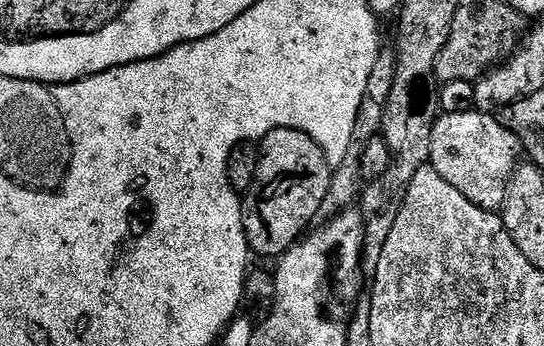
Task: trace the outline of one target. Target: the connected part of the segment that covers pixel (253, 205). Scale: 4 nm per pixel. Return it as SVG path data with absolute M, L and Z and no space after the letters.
M272 130L268 136L260 139L260 146L257 173L248 195L250 198L247 198L247 205L244 207L245 234L249 238L249 249L254 255L280 256L302 241L303 235L314 225L313 217L325 206L334 171L324 148L315 144L315 140L311 140L311 136L301 130Z

